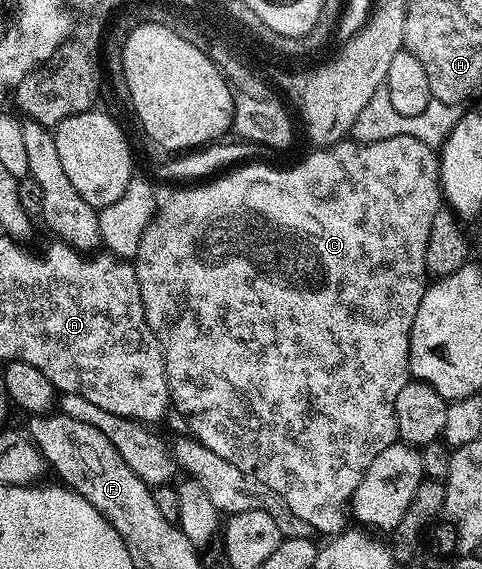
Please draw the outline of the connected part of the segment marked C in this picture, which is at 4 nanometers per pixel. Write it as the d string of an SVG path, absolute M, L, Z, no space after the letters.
M404 134L404 135L402 135L402 136L392 136L392 137L391 137L391 138L389 138L389 139L388 139L388 140L376 140L376 141L375 141L375 142L359 142L359 141L357 141L357 140L343 140L343 141L340 141L340 142L337 142L337 144L335 144L335 145L334 145L334 146L328 146L328 147L327 147L327 148L326 148L326 149L322 149L322 150L318 150L318 151L317 151L317 152L316 152L316 156L315 156L315 157L310 157L310 160L309 160L309 161L307 161L307 160L305 160L305 159L301 159L301 161L299 161L299 162L298 162L298 163L297 163L297 164L294 164L294 165L296 165L296 166L294 166L294 167L292 167L292 168L291 168L291 170L277 170L277 168L276 168L276 167L274 167L274 166L250 166L250 165L251 165L251 164L242 164L242 165L239 165L239 166L238 166L238 167L237 167L237 168L230 168L230 169L227 169L227 170L226 170L226 171L225 171L225 172L222 172L222 173L219 173L219 174L218 174L218 175L217 175L217 176L214 176L214 177L211 177L211 178L210 178L210 179L209 179L209 180L206 180L206 181L203 181L203 182L202 182L202 183L201 183L201 184L186 184L186 185L183 185L183 186L182 186L182 187L181 187L181 188L174 188L174 189L178 189L178 190L174 190L174 191L172 191L172 192L171 192L171 194L170 194L170 195L168 195L168 196L167 196L167 198L166 198L166 199L164 199L164 197L163 197L163 198L162 198L162 199L161 199L161 201L159 201L159 202L158 202L158 203L157 203L157 210L156 210L156 211L155 211L155 213L154 213L154 217L153 217L153 218L152 218L152 219L151 219L151 220L150 220L150 222L149 222L149 223L148 223L148 224L147 224L147 226L146 226L146 227L145 227L145 228L144 228L144 230L143 230L143 235L142 235L142 236L140 236L140 240L139 240L139 248L138 248L138 252L137 252L137 254L136 254L136 255L134 255L134 257L133 257L133 259L132 259L132 265L133 265L133 268L134 268L134 271L135 271L135 272L136 272L136 280L137 280L137 281L138 281L138 283L139 283L139 284L140 284L140 300L141 300L141 301L142 301L142 303L143 303L143 304L144 304L144 316L145 316L145 317L146 317L146 319L147 319L147 320L148 320L148 328L152 328L152 332L153 332L153 333L154 333L154 335L155 335L155 336L156 336L156 340L157 340L157 341L158 341L158 343L159 343L159 344L160 344L160 348L161 348L161 349L162 349L162 355L163 355L163 356L164 356L164 364L165 364L165 365L166 365L166 378L167 378L167 379L168 379L168 390L169 390L169 394L170 394L170 402L171 402L171 403L172 403L172 406L173 406L173 409L174 409L174 410L175 410L175 408L176 408L176 409L178 409L178 410L179 410L179 412L180 412L180 413L182 413L182 414L183 414L183 416L184 416L184 417L186 417L186 422L187 422L187 424L188 424L188 425L190 425L190 430L189 430L189 433L190 433L190 434L191 434L191 435L193 435L193 437L195 437L195 438L197 438L197 439L198 439L198 441L200 441L200 442L202 442L202 443L204 443L204 445L206 445L206 447L208 447L208 449L209 449L209 450L211 450L211 451L212 451L212 452L216 452L216 456L224 456L224 460L228 460L228 464L232 464L232 465L233 465L233 466L235 466L235 467L236 467L236 468L240 468L240 472L241 472L241 473L242 473L242 474L249 474L249 475L250 475L250 477L252 477L252 478L254 478L254 479L255 479L255 480L257 480L257 482L259 482L259 483L260 483L260 484L264 484L264 485L265 485L265 486L267 486L267 487L268 487L268 488L272 488L272 492L276 492L276 493L277 493L277 494L278 494L278 495L280 495L280 497L282 497L282 499L283 499L283 500L284 500L284 504L288 504L288 508L292 508L292 512L296 512L296 516L300 516L300 520L308 520L308 524L312 524L312 525L313 525L313 526L314 526L314 529L315 529L315 531L317 531L317 533L318 533L318 534L319 534L319 535L321 535L321 534L326 534L326 535L325 535L325 536L333 536L333 535L335 535L335 534L340 534L340 533L342 533L342 531L343 531L343 530L345 530L345 529L347 529L347 526L348 526L348 522L346 522L346 514L347 514L347 518L348 518L348 511L349 511L349 510L350 510L350 509L351 509L351 506L352 506L352 499L353 499L353 496L354 496L354 493L355 493L355 492L356 492L356 488L360 488L360 480L364 480L364 472L368 472L368 464L372 464L372 460L376 460L376 456L380 456L380 452L384 452L384 448L388 448L388 447L389 447L389 446L391 446L391 445L392 445L392 444L393 444L393 443L394 443L394 442L396 442L396 441L399 441L399 437L398 437L398 429L397 429L397 428L396 428L396 396L400 396L400 388L404 388L404 384L405 384L405 383L406 383L406 382L408 382L408 381L411 381L411 378L412 378L412 375L411 375L411 372L410 372L410 329L411 329L411 328L412 328L412 324L413 324L413 323L414 323L414 321L415 321L415 320L416 320L416 308L420 308L420 300L421 300L421 299L422 299L422 297L423 297L423 296L424 296L424 292L425 292L425 291L426 291L426 288L427 288L427 285L428 285L428 275L427 275L427 273L426 273L426 249L427 249L427 248L428 248L428 236L429 236L429 235L430 235L430 233L431 233L431 232L432 232L432 220L436 220L436 216L437 216L437 215L438 215L438 212L439 212L439 210L441 210L441 209L443 209L443 206L444 206L444 195L443 195L443 193L442 193L442 179L441 179L441 177L440 177L440 158L439 158L439 155L438 155L438 154L437 154L437 153L436 153L436 150L435 150L435 147L432 147L432 146L429 146L429 145L428 145L428 144L424 144L424 143L423 143L423 142L421 142L421 141L420 141L420 140L416 140L416 139L415 139L415 138L413 138L413 137L412 137L412 136L408 136L408 135L407 135L407 134Z

